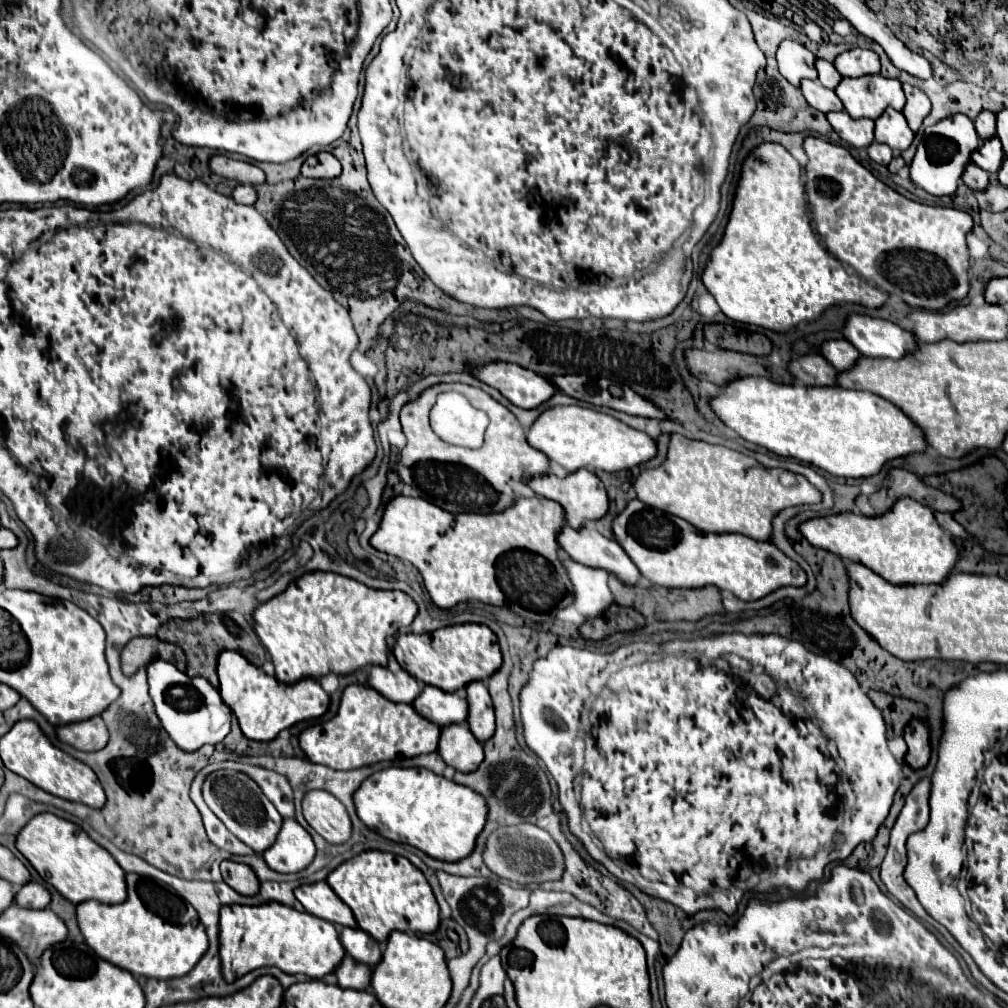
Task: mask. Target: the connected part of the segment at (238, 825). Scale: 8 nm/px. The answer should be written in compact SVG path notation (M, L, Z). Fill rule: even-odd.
M218 769L204 779L202 797L210 811L224 823L224 827L256 853L262 853L276 841L276 835L282 827L282 817L248 775L232 769Z

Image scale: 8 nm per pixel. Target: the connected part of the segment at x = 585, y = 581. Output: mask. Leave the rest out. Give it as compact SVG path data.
M562 557L562 563L576 591L574 607L586 617L600 615L614 601L608 589L608 573L598 567L584 567L566 557Z

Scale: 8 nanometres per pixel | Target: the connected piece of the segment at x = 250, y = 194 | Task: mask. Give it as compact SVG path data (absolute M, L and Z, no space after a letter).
M238 185L234 191L232 191L232 199L236 203L242 203L242 205L254 205L256 201L256 191L252 185Z

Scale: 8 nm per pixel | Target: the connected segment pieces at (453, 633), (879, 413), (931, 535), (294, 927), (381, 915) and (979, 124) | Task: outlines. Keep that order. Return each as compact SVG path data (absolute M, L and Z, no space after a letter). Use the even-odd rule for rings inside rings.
M462 623L436 629L432 633L406 633L396 639L394 657L400 667L418 681L434 685L442 691L456 691L472 681L484 681L496 673L503 663L498 639L486 625Z
M740 377L732 379L728 387L710 399L712 411L718 419L734 429L742 439L766 447L780 457L794 457L798 461L812 463L818 469L828 471L836 477L870 477L880 471L886 459L904 457L914 451L926 451L924 435L904 413L890 401L870 391L850 391L842 387L812 387L812 385L780 385L766 377Z
M900 497L892 505L892 511L880 517L866 517L860 513L814 517L800 523L798 531L802 531L814 547L824 547L842 559L862 563L896 585L942 583L952 573L958 557L956 545L936 523L932 509L910 497Z
M264 903L264 905L230 905L230 907L222 907L220 909L220 933L218 933L218 941L220 941L220 961L222 961L222 975L224 979L230 983L242 975L246 975L252 969L258 967L278 967L284 973L302 973L306 977L312 979L322 979L326 973L332 973L334 967L342 961L344 953L340 949L340 939L338 933L334 929L332 923L314 917L310 913L300 913L288 905L282 903Z
M362 851L360 855L344 861L328 877L332 891L352 909L358 927L368 931L376 941L386 941L390 931L404 933L434 933L440 923L440 909L432 895L426 877L400 855L384 851Z
M982 111L978 117L976 117L976 131L978 131L978 137L984 141L984 139L992 139L996 135L996 115L990 113L990 111Z

